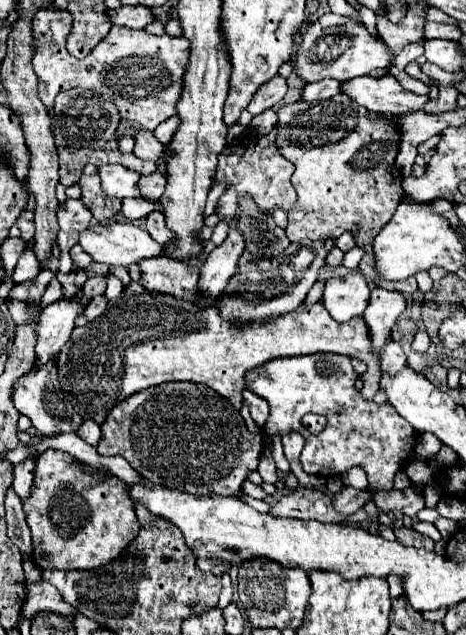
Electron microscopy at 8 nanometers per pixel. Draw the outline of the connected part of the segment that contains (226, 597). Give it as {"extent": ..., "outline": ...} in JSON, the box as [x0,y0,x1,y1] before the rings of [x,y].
{"extent":[218,574,232,608],"outline":[[[224,574],[222,576],[222,594],[220,594],[218,606],[220,608],[226,608],[230,602],[232,602],[232,582],[230,582],[230,576]]]}

